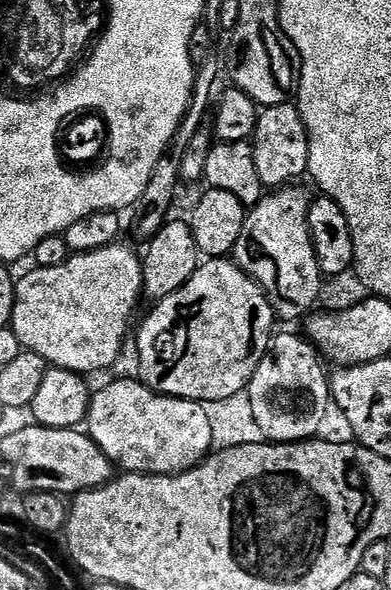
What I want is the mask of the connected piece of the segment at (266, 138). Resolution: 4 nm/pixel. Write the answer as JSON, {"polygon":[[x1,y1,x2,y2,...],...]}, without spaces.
{"polygon":[[288,102,263,108,257,118,251,149,253,162,257,162,257,178,261,178,264,189,278,190,302,181,299,179,308,175,309,138,298,103]]}

